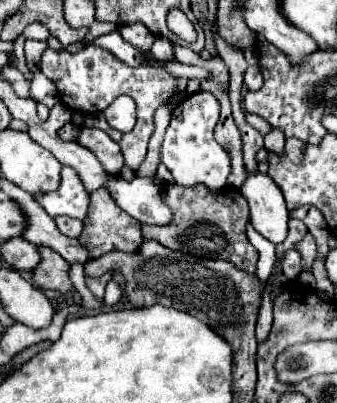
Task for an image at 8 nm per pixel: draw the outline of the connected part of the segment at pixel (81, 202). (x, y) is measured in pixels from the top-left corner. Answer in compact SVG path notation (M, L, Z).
M63 167L61 187L49 195L37 195L37 203L49 213L49 217L75 217L85 219L89 213L89 191L83 187L79 173L73 167Z

